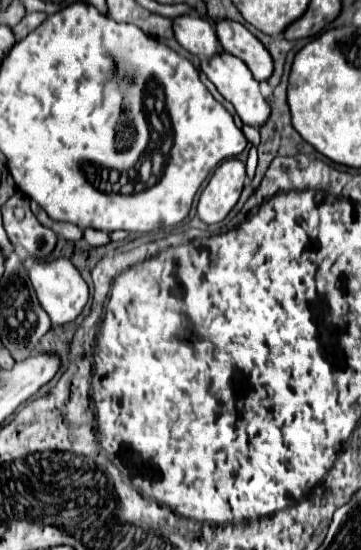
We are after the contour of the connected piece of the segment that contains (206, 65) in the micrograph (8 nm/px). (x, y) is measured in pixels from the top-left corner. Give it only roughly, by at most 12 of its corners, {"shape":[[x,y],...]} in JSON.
{"shape":[[231,54],[201,60],[201,70],[235,106],[261,128],[271,108],[259,82]]}

